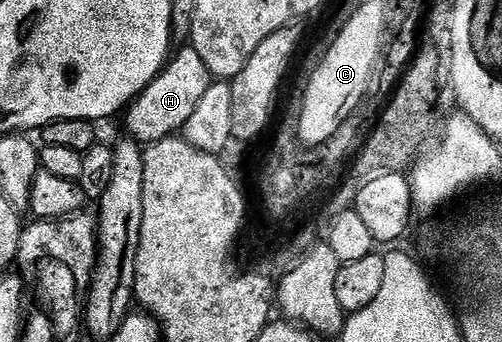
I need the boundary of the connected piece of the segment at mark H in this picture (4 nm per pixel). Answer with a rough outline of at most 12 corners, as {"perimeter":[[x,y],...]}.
{"perimeter":[[193,46],[125,109],[129,139],[181,133],[212,83]]}

